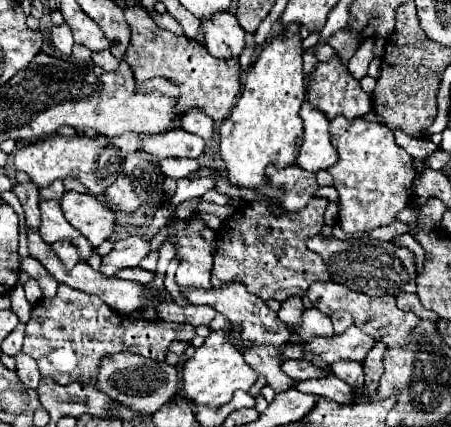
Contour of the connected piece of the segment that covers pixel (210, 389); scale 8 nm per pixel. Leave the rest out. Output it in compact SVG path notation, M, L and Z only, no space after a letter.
M211 332L205 338L203 346L199 346L195 354L183 364L183 394L207 408L227 404L233 398L235 390L249 390L255 380L255 370L247 366L243 354L225 340L225 332Z

